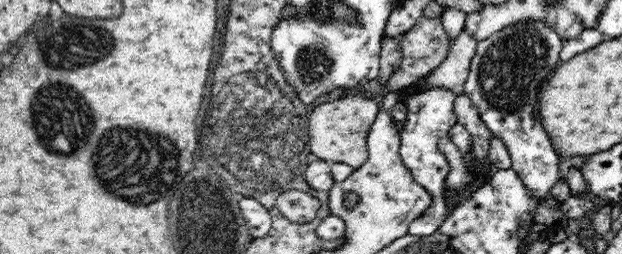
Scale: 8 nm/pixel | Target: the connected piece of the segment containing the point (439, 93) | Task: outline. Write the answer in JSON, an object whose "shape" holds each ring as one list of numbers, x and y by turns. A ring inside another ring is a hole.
{"shape":[[414,83,402,89,399,92,399,97,398,102,404,103,407,111,406,121,399,124,400,161,409,169,416,182,424,186,432,194,430,208,408,225,408,234,428,237,436,233,450,213,444,187,450,166,445,155,438,149,437,145,442,138,448,138,448,131,457,123,457,117,453,110,456,95,453,91,438,89,437,87,419,89,417,83]]}

